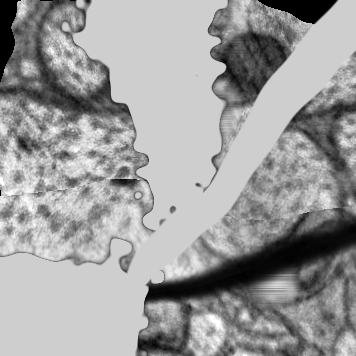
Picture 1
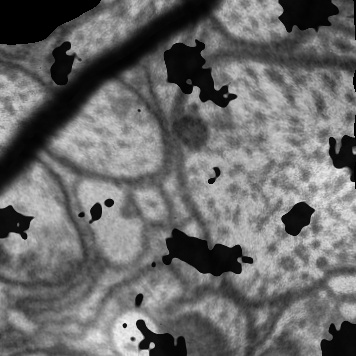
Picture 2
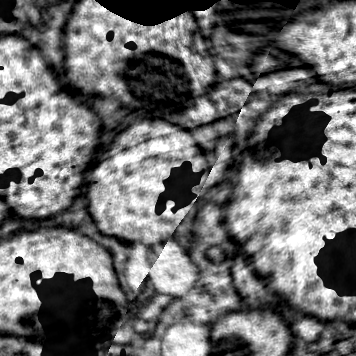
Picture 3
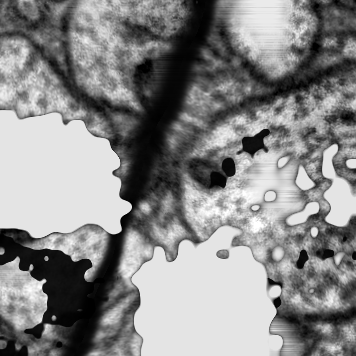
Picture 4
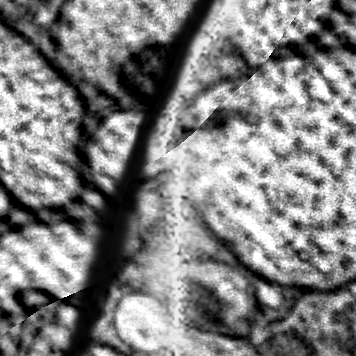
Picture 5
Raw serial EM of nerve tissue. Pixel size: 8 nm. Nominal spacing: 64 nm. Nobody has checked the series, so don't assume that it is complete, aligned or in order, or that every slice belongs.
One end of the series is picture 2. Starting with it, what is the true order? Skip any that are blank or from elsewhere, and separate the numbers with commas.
2, 5, 3, 4, 1

